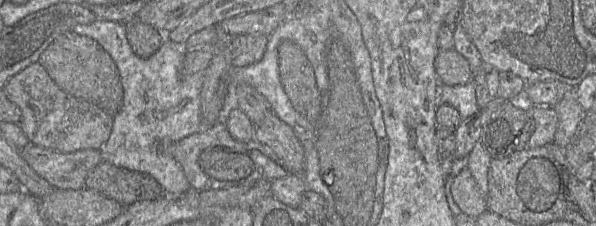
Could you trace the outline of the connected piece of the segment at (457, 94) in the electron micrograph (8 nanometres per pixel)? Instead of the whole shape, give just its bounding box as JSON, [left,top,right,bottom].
[439,79,480,120]

